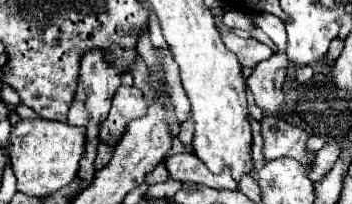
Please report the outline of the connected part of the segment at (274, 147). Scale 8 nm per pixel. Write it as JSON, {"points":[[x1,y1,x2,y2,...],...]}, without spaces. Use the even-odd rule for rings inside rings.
{"points":[[274,116,262,118,260,126,262,126,262,138,264,138,264,146,262,146,264,160,290,156,298,160,306,170,310,170,316,154,306,150,306,142,310,138,306,130]]}

